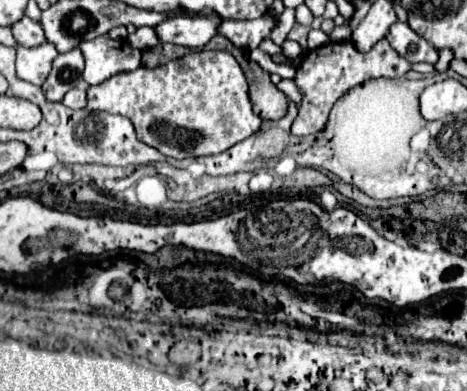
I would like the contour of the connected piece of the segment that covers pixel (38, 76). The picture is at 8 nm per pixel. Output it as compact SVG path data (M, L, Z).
M40 45L36 49L24 49L18 47L18 59L16 59L16 75L32 85L42 85L50 73L52 61L58 55L54 45Z

